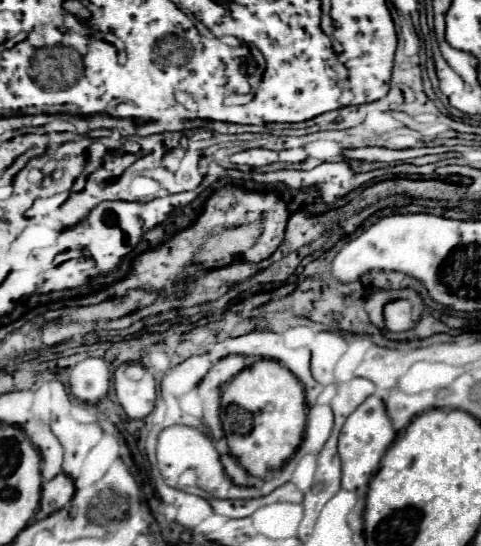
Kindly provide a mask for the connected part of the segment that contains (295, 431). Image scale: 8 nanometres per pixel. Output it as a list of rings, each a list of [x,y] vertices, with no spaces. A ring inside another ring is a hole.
[[[257,361],[251,369],[243,369],[227,385],[221,397],[221,421],[231,455],[253,477],[265,477],[267,471],[281,469],[297,451],[307,419],[305,391],[299,379],[277,361]],[[245,411],[251,415],[247,421]]]

